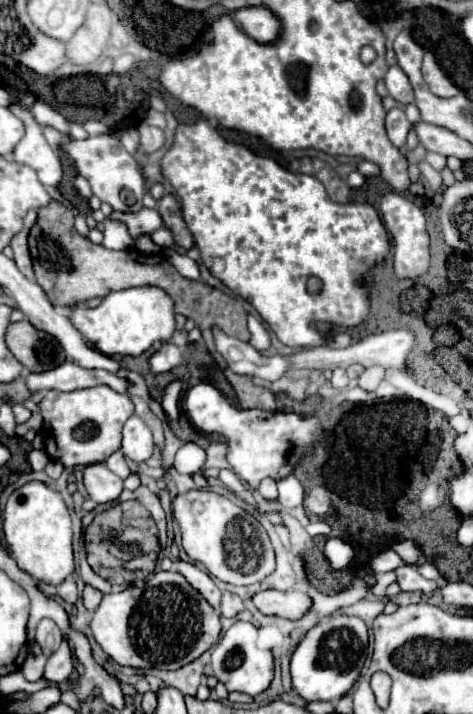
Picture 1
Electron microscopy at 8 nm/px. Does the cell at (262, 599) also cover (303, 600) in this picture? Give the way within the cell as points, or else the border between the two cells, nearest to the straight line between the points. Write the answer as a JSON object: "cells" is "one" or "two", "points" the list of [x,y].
{"cells":"one","points":[[283,602]]}

